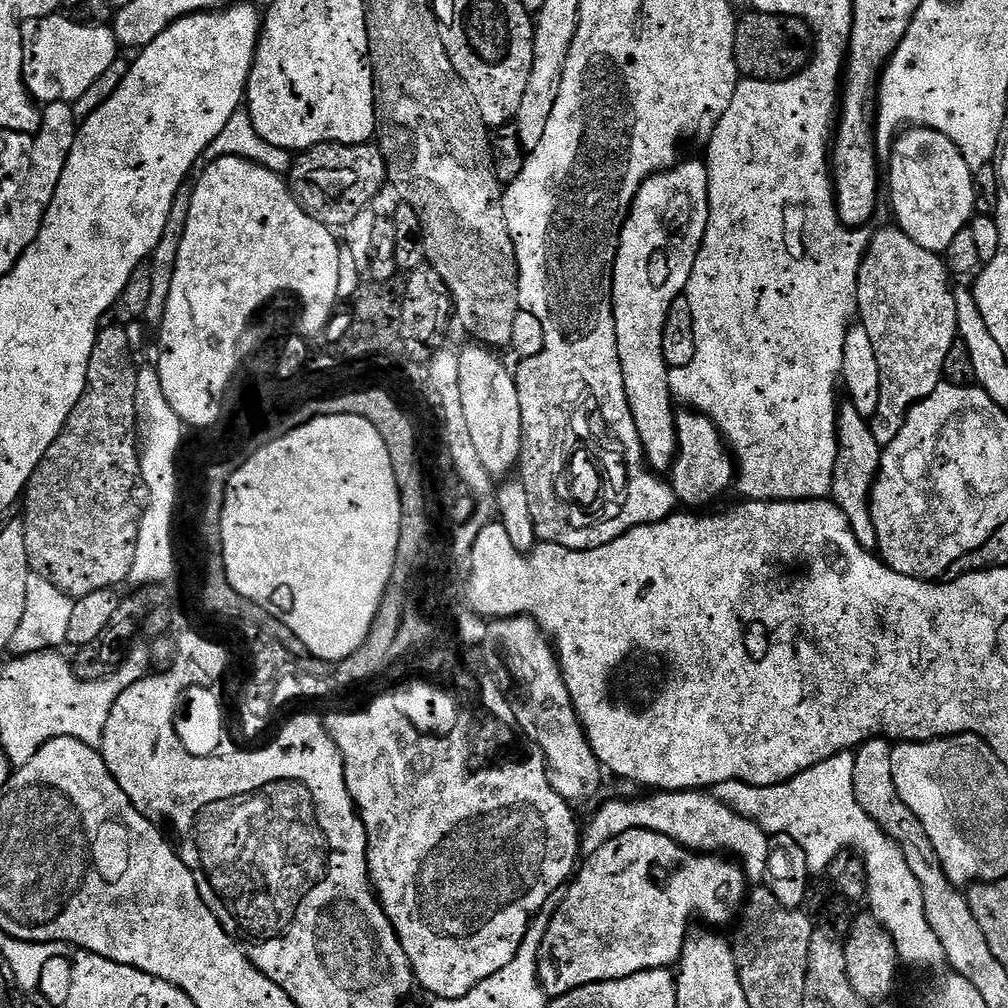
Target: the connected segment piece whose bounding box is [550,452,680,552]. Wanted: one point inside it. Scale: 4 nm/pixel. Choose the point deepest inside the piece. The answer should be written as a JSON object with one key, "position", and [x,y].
{"position":[648,500]}

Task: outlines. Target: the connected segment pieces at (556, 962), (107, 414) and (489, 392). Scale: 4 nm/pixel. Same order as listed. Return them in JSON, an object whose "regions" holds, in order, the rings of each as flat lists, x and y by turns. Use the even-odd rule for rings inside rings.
{"regions":[[[634,829,628,830,624,834,619,834,618,837,606,842,597,852,589,855,584,861,579,865,574,879,567,885,566,891,568,890,568,893,565,894,564,901,560,904,560,909,552,916,552,921,549,922,548,929,544,932,544,941,539,941,538,944,536,971,540,986,544,990,545,997,548,998,565,996,566,994,570,994,570,990,578,990,582,986,626,978,630,974,649,972,655,968,671,969,679,961,682,950,684,949,684,941,690,935,688,923,692,920,692,911,696,911,698,915,704,916,705,922,708,923,705,925,716,926,712,924,728,924,732,920,732,915,734,915,734,920,737,913,741,911,746,899,745,874,741,865,735,859,725,858,720,854,693,854,687,848,681,847,670,839,670,837,651,832,650,829]],[[105,327,97,335,96,345,92,351,92,361,88,367,88,385,66,426,58,434,58,438,50,446,50,450,44,456,44,460,34,470,27,488,24,490,22,505,24,504,24,537,26,538,26,554,28,555,28,567,33,573,48,579,50,583,71,598,89,596,98,590,107,588,115,589,116,584,120,584,129,579,131,566,135,560,135,544,140,528,140,517,142,513,141,505,136,505,136,487,141,487,141,453,138,451,138,417,135,406,135,384,138,369,137,362,132,361,132,348,128,345,128,336,120,328]],[[484,346,472,347,476,348,468,348,458,356,462,407,469,426,470,441,481,458,482,466,491,477,499,478,504,472,504,465,515,467,520,462,524,428,519,412,519,390,513,373,504,369,503,362,494,357,497,355]]]}

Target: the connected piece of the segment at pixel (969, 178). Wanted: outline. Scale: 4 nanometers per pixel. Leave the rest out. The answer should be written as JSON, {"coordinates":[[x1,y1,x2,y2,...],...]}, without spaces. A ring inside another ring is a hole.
{"coordinates":[[913,127,905,131,899,141,898,150,891,153,890,159,892,161,888,164,888,176,886,172,886,188,892,191,892,208,896,211,895,223,922,250,937,254,947,253,950,242,954,242,954,237,963,228,969,227,974,219,976,181,971,169,959,157,957,147,933,128]]}

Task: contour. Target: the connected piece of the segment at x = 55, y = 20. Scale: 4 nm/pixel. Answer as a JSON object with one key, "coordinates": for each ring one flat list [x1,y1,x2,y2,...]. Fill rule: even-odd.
{"coordinates":[[53,14,44,17,35,25,36,33,29,35,24,41,24,84,28,87,28,94,37,105,63,104,80,99,89,90,112,63,118,58,116,35,111,27,102,26,103,23,81,24,75,18]]}

